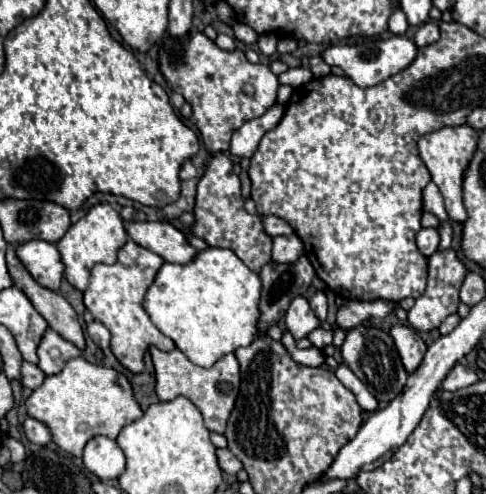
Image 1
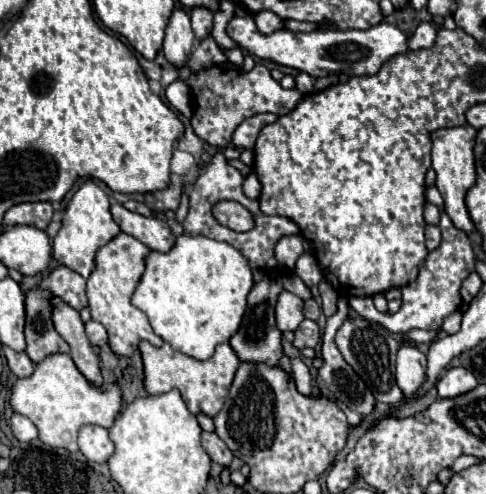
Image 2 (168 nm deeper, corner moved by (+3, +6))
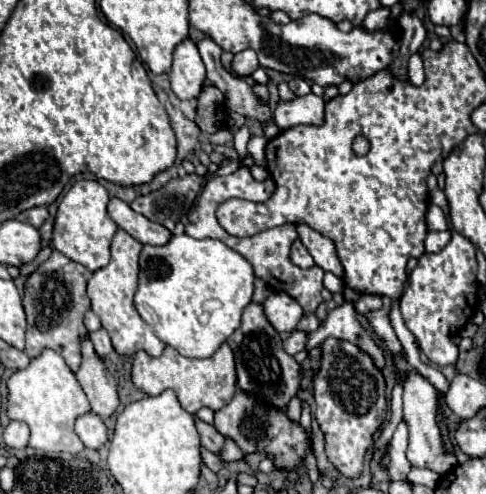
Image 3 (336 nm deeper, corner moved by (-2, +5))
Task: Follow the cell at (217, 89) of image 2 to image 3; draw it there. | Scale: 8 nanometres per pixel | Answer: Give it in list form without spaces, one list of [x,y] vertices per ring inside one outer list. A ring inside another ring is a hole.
[[[313,93],[305,97],[295,97],[293,101],[281,101],[275,109],[275,121],[279,131],[297,127],[297,125],[323,125],[325,101]]]

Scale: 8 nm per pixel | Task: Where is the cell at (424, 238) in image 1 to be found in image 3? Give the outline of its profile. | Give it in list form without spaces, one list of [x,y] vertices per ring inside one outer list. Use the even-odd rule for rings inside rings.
[[[429,231],[425,239],[427,253],[439,253],[451,241],[451,231]]]

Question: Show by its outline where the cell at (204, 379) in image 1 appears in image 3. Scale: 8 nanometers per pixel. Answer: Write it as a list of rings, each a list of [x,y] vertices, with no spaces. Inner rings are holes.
[[[223,343],[217,349],[217,353],[207,359],[183,357],[173,347],[165,347],[161,357],[149,357],[145,351],[139,351],[139,353],[135,353],[131,381],[139,391],[143,391],[147,395],[159,395],[165,389],[173,389],[181,407],[191,415],[195,415],[201,407],[209,407],[213,411],[225,407],[237,391],[233,351],[229,349],[227,343]]]

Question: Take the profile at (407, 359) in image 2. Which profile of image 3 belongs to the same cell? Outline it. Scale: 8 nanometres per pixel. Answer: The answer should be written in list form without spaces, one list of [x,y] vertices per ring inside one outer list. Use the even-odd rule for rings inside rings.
[[[409,371],[403,381],[403,421],[409,427],[407,459],[413,467],[431,469],[431,471],[443,475],[443,473],[449,473],[457,465],[457,459],[453,453],[443,453],[443,449],[441,449],[441,433],[439,433],[439,425],[435,421],[435,413],[437,413],[437,393],[435,393],[433,385],[427,379],[423,379],[421,375],[417,375],[415,371]]]

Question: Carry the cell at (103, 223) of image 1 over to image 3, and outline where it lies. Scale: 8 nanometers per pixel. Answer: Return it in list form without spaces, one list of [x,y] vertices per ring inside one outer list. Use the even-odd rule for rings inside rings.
[[[93,179],[75,181],[67,195],[61,199],[55,225],[53,225],[53,247],[67,255],[71,261],[85,265],[89,271],[97,271],[109,263],[109,245],[117,231],[115,221],[107,215],[109,195],[105,187],[101,187]]]

